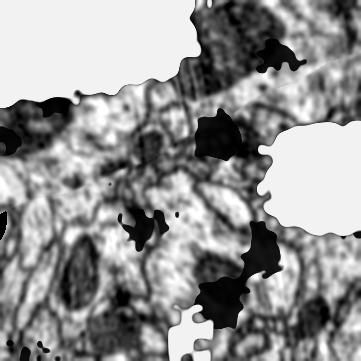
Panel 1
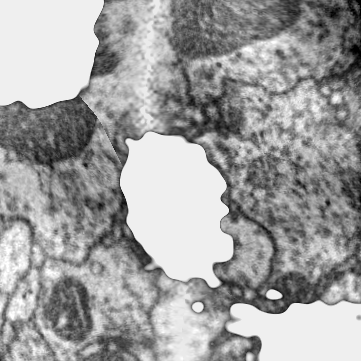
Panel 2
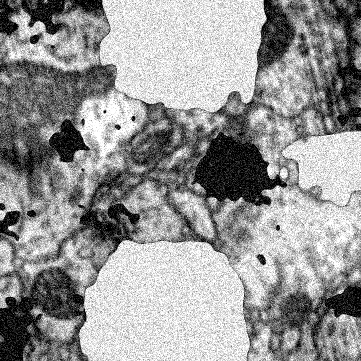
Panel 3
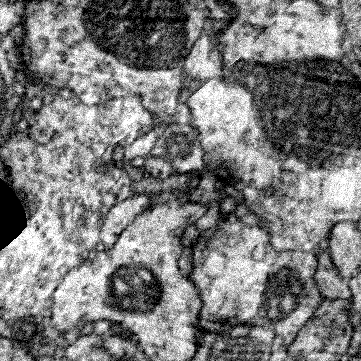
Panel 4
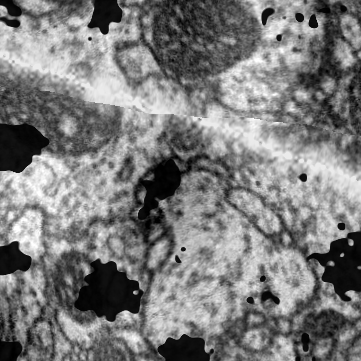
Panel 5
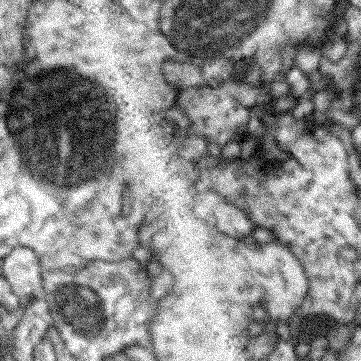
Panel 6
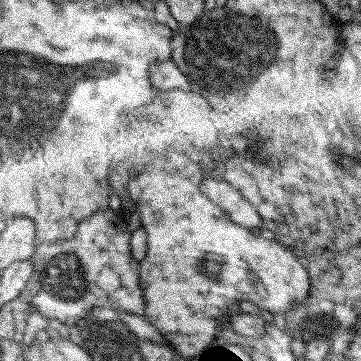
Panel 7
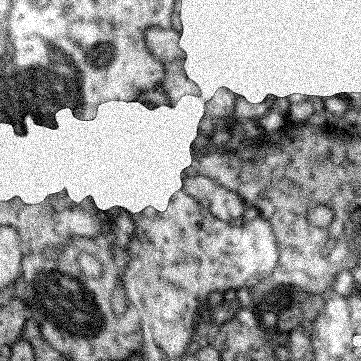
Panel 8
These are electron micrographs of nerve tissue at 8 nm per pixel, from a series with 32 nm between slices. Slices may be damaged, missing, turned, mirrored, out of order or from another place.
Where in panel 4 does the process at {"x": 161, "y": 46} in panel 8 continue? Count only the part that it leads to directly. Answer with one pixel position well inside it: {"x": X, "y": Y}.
{"x": 203, "y": 60}

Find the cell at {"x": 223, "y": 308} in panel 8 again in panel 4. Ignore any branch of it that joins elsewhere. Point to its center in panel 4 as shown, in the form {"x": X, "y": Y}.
{"x": 122, "y": 350}

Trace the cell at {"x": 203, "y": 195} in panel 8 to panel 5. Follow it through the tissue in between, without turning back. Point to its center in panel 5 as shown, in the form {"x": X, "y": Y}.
{"x": 253, "y": 208}

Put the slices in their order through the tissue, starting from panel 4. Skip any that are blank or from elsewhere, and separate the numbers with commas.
4, 2, 1, 3, 7, 5, 6, 8

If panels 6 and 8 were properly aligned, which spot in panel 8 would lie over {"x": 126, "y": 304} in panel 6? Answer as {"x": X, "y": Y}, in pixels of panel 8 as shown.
{"x": 121, "y": 300}

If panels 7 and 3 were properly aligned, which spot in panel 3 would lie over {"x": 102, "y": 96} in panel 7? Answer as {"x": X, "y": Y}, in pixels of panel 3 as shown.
{"x": 104, "y": 119}

